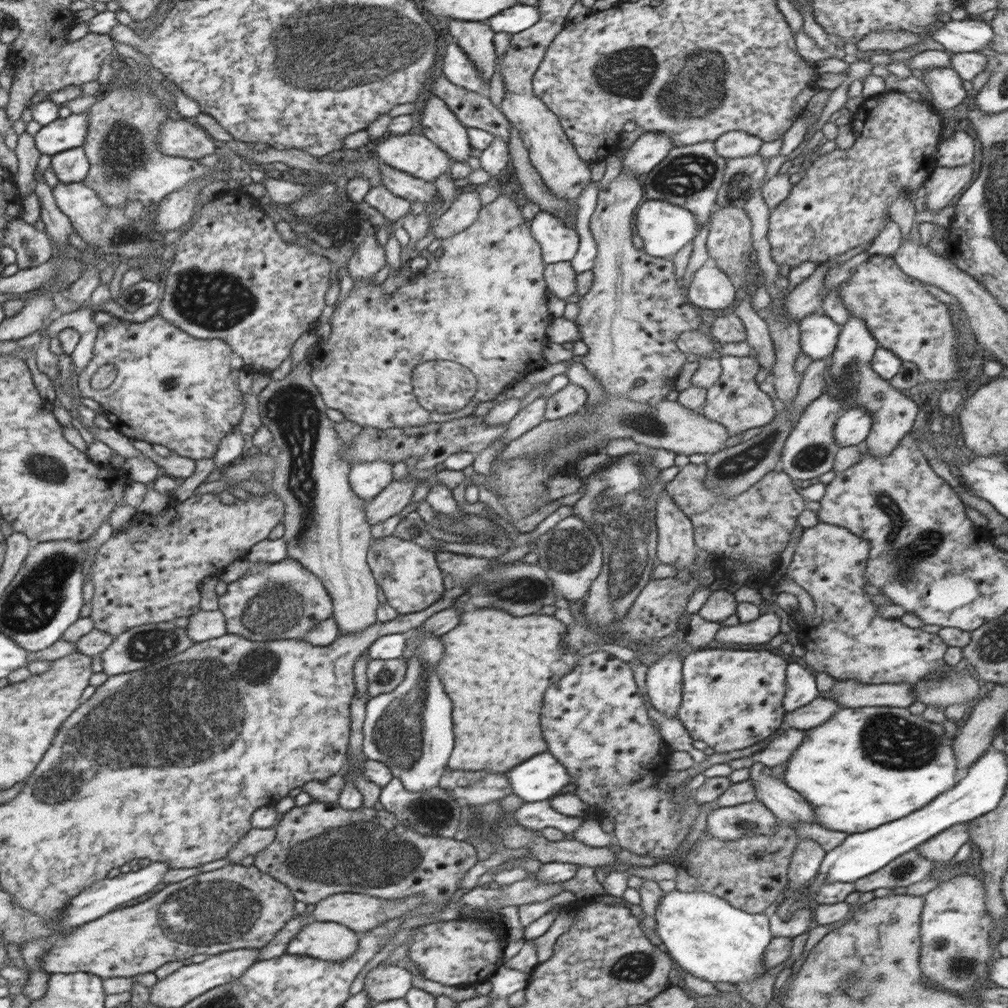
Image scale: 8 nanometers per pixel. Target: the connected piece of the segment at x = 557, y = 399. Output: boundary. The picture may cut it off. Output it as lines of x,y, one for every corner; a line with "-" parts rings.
568,384
547,400
544,420
564,420
586,406
587,391
576,384

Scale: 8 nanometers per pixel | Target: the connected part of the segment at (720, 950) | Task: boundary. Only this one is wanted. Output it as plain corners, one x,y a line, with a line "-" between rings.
674,889
662,895
654,918
656,919
656,934
663,942
662,947
670,954
675,966
681,972
690,972
712,983
722,981
736,986
739,982
758,979
770,969
762,964
764,961
762,955
774,936
769,927
768,916
763,912
754,914
734,908
734,905
714,893
682,892

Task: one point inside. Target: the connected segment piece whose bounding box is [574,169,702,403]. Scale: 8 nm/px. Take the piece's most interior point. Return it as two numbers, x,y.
630,319

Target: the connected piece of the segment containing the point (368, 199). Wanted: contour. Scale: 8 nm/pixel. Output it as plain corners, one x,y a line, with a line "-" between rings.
383,185
372,187
364,196
363,201
370,204
372,208
376,208
388,221
398,224
411,211
411,201
395,195

